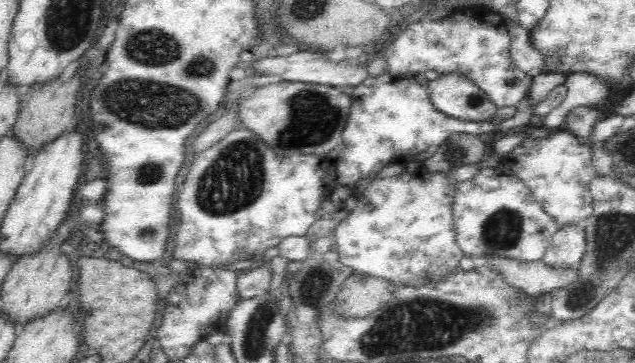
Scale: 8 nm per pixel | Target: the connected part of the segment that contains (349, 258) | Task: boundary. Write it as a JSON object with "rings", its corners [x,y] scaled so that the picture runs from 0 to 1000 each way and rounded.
{"rings":[[[660,468],[650,482],[594,493],[581,515],[526,642],[532,675],[534,716],[557,752],[597,763],[624,785],[657,785],[657,771],[676,760],[690,771],[694,760],[724,736],[729,691],[721,680],[712,603],[715,521],[706,510],[702,474],[672,477]]]}

